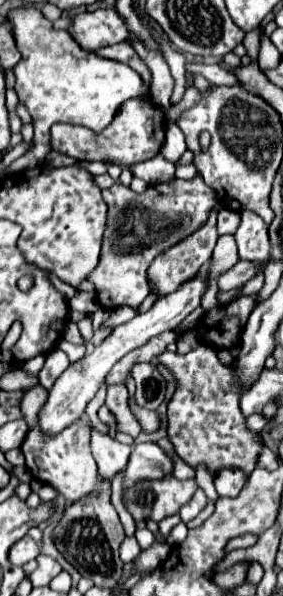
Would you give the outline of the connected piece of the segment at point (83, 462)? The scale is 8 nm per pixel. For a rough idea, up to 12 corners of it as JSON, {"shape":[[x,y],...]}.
{"shape":[[31,387],[21,411],[21,449],[35,479],[67,501],[99,477],[89,423],[77,419],[55,437],[37,427],[47,389]]}

